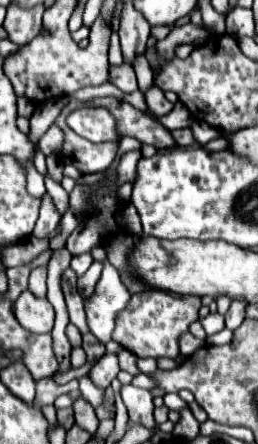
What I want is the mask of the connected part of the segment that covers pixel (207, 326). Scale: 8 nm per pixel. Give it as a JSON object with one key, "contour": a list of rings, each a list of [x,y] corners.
{"contour":[[[216,313],[216,315],[208,315],[208,317],[204,317],[200,323],[202,323],[206,335],[212,335],[212,333],[218,333],[218,331],[224,329],[224,317],[218,315],[218,313]]]}

